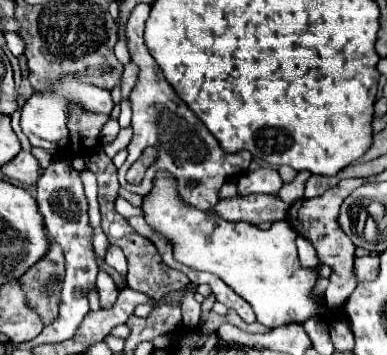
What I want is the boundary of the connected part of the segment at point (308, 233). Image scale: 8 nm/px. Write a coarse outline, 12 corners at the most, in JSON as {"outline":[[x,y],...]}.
{"outline":[[364,178],[290,206],[288,222],[332,268],[328,306],[356,288],[354,244],[336,222]]}

